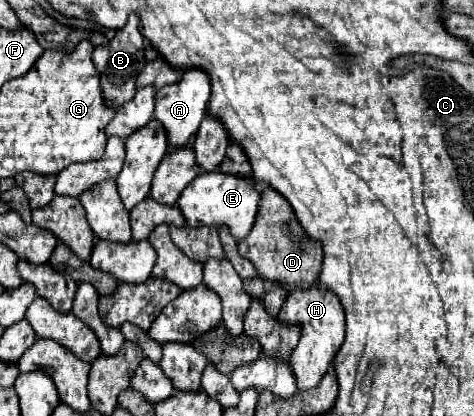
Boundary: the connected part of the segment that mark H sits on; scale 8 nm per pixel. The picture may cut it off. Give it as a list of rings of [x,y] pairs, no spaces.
[[[315,282],[307,290],[295,288],[293,292],[289,292],[279,314],[281,314],[281,320],[285,320],[287,324],[295,322],[301,326],[299,344],[295,346],[295,350],[291,352],[291,358],[289,358],[293,372],[295,372],[295,378],[297,378],[297,388],[299,390],[315,388],[315,384],[319,384],[323,372],[327,372],[329,364],[333,362],[335,352],[343,344],[343,336],[345,336],[343,306],[333,292],[319,288],[319,284]]]

